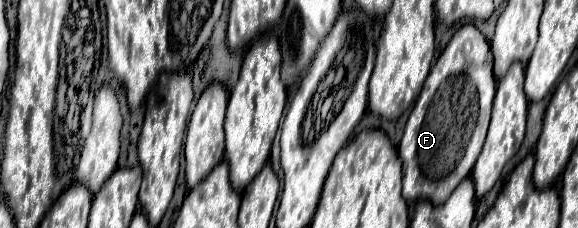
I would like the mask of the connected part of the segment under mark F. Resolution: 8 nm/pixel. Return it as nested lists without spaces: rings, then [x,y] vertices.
[[[472,24],[462,26],[432,66],[398,148],[402,160],[402,196],[408,202],[426,198],[434,206],[444,204],[454,188],[472,172],[487,135],[496,82],[493,55],[484,34]]]

